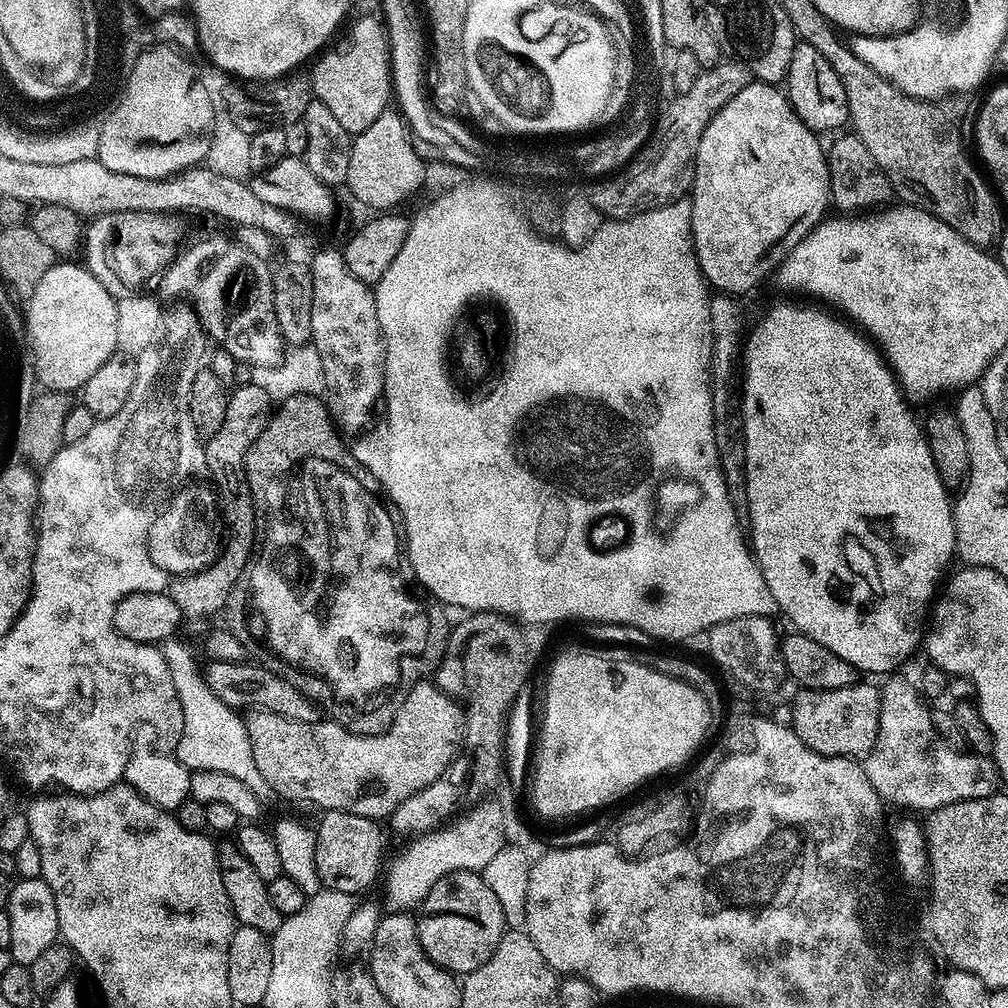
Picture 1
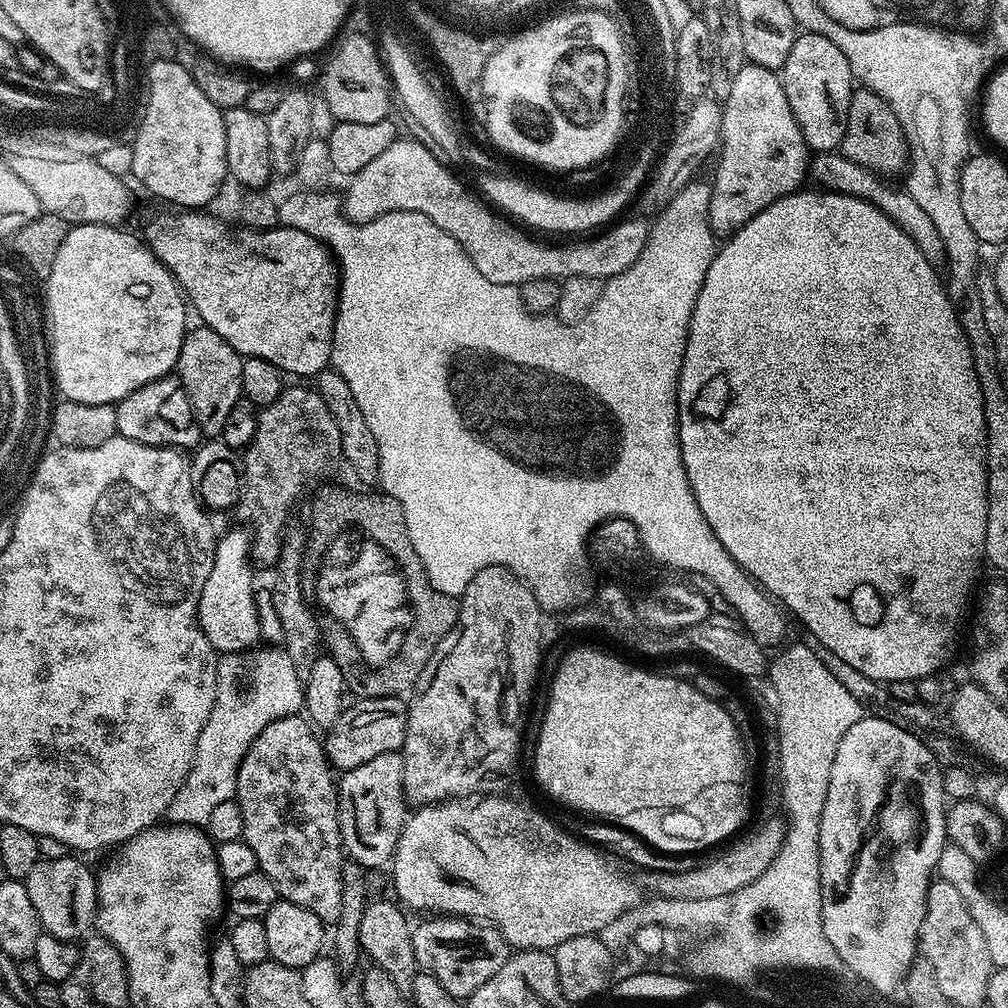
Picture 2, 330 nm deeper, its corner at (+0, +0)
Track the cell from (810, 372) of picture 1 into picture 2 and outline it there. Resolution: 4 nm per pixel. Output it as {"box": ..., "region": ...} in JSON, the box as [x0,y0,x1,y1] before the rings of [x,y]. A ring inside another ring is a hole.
{"box":[676,190,988,686],"region":[[[797,190],[789,196],[778,198],[774,203],[766,206],[741,228],[727,237],[728,240],[719,245],[716,256],[710,262],[710,270],[706,270],[706,278],[702,282],[702,290],[698,290],[698,302],[694,302],[694,314],[690,318],[690,330],[686,338],[686,350],[682,358],[682,370],[678,378],[676,391],[676,405],[678,406],[678,438],[680,439],[680,453],[682,466],[686,470],[686,478],[690,482],[690,490],[698,502],[698,510],[702,510],[702,518],[714,530],[718,542],[726,546],[730,558],[738,562],[769,596],[775,598],[789,613],[793,612],[802,623],[808,627],[808,636],[818,638],[826,650],[838,654],[842,662],[854,666],[854,670],[866,674],[866,678],[874,678],[889,686],[903,680],[918,681],[927,676],[937,675],[948,664],[952,651],[956,648],[956,639],[960,636],[960,627],[964,624],[964,615],[969,615],[968,599],[977,591],[976,575],[980,572],[980,564],[985,563],[984,543],[986,542],[986,510],[988,509],[988,431],[984,417],[984,403],[982,402],[982,386],[978,374],[974,370],[972,347],[960,325],[956,308],[948,296],[948,289],[942,283],[942,276],[936,273],[933,261],[922,254],[922,250],[895,224],[888,216],[865,200],[863,196],[847,196],[842,192],[827,190],[812,190],[804,192]]]}

